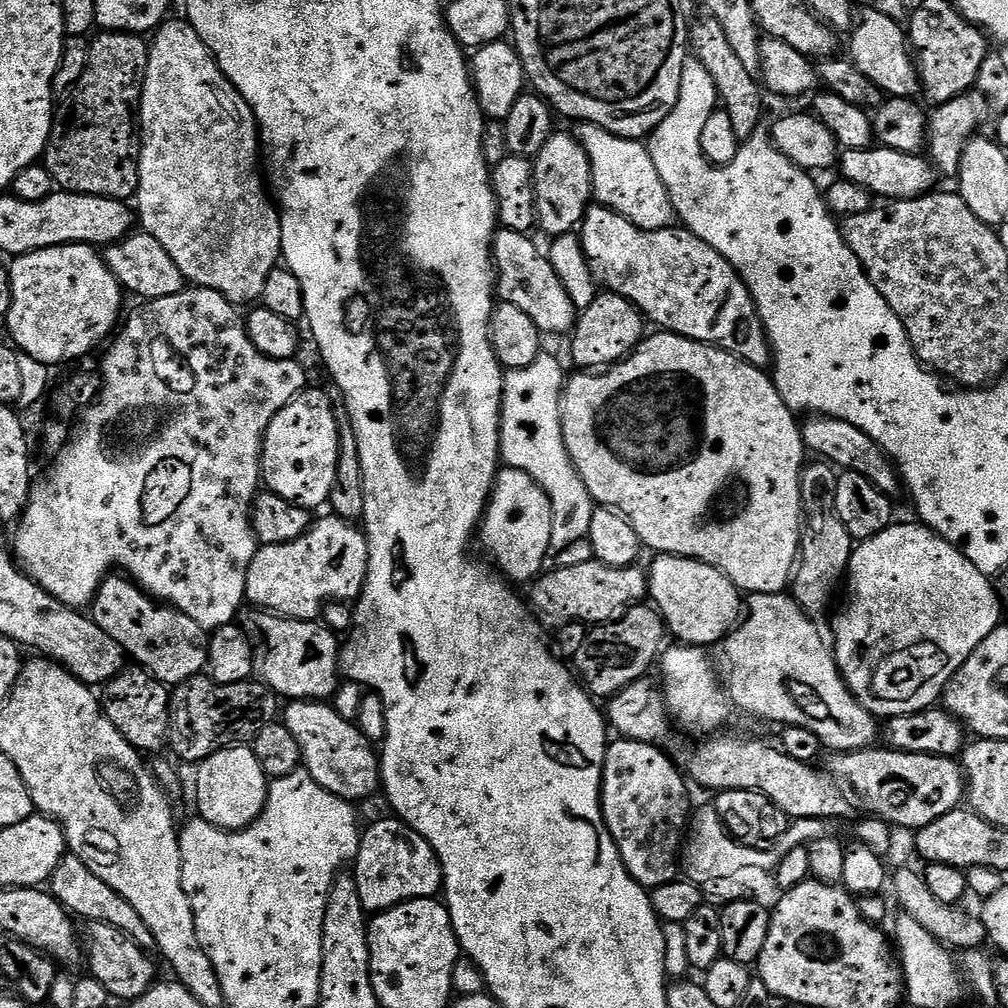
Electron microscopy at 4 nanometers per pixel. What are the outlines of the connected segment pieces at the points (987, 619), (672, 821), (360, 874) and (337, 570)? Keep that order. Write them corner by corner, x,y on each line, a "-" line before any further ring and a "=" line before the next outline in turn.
893,522
876,536
859,541
852,549
852,557
848,559
846,584
847,580
848,589
844,592
844,605
837,610
836,617
832,620
830,639
836,649
836,661
840,667
840,673
844,676
844,681
848,684
848,689
856,695
856,700
863,708
877,718
914,714
924,711
925,708
933,707
943,697
945,686
952,681
954,674
962,666
962,662
966,662
966,658
970,658
974,649
1002,624
1002,620
1000,620
1002,600
993,581
966,559
953,544
946,542
941,536
931,532
929,528
919,522
913,522
913,524
=
627,738
613,739
606,750
606,758
604,759
604,777
602,778
602,786
600,787
600,809
604,815
604,821
608,827
610,838
614,838
614,846
618,846
618,854
622,858
622,862
626,866
628,873
630,873
642,887
649,890
662,886
663,884
668,884
672,880
677,879
678,865
682,860
682,845
690,819
690,807
688,808
689,785
686,783
685,773
681,771
681,769
680,772
676,769
675,762
672,761
662,749
663,747
655,744
638,742
637,740
629,740
=
399,818
391,819
376,820
369,828
367,825
363,829
360,848
354,857
354,865
356,864
354,875
358,886
358,898
362,898
362,906
365,913
368,914
387,912
395,904
402,904
406,900
435,897
441,891
444,883
444,875
432,847
409,824
405,824
=
328,514
332,516
324,516
320,521
313,523
304,535
299,536
294,542
286,542
285,544
266,544
257,551
256,557
250,562
250,570
246,578
246,586
244,587
247,599
253,600
260,610
267,610
281,618
289,620
316,620
319,612
323,610
324,604
328,604
331,600
344,600
340,602
355,602
359,600
360,593
364,591
364,583
368,577
368,537
364,535
359,527
352,525
351,519
345,518
339,514

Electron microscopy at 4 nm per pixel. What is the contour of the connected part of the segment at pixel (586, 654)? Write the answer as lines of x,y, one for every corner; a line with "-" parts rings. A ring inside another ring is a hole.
640,606
629,607
619,618
595,625
586,634
582,650
578,650
574,657
575,667
578,672
580,667
579,675
586,681
593,697
611,698
621,692
626,685
645,679
649,675
648,667
651,664
653,667
661,655
666,625
660,613
652,606
636,607

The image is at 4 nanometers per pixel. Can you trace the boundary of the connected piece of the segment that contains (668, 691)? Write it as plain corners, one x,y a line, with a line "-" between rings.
685,644
675,645
677,648
663,649
658,660
662,683
662,695
665,705
676,720
688,732
704,732
700,734
716,734
728,720
730,701
718,679
718,672
712,669
703,647

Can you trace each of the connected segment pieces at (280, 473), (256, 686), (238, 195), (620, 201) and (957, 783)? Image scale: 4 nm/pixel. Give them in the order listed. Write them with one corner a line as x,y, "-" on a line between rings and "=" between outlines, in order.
305,390
292,399
281,412
270,422
270,426
264,431
264,450
262,453
262,480
267,491
273,492
275,496
280,496
283,500
288,500
291,504
296,504
300,508
315,510
316,507
327,505
330,486
334,486
336,481
336,463
338,462
338,446
340,445
340,432
336,428
337,413
332,413
332,404
328,401
328,396
324,392
311,392
=
201,674
175,689
170,721
170,748
172,744
173,750
186,763
196,766
223,748
247,745
277,719
276,703
276,693
259,679
240,680
237,684
217,684
215,680
=
187,18
180,20
165,19
155,29
148,46
148,65
144,71
144,83
140,85
140,107
138,109
138,159
140,161
140,185
134,197
134,208
138,213
138,224
148,232
174,258
178,270
182,270
185,281
201,288
218,291
232,304
242,306
247,300
259,301
264,294
266,278
282,260
282,226
277,205
270,199
262,179
262,168
256,165
256,159
262,156
262,137
258,131
256,115
242,98
242,94
226,78
226,74
212,57
211,50
196,36
194,26
=
593,124
575,125
574,135
584,145
592,167
592,194
597,205
617,212
643,232
671,228
677,219
666,186
654,166
647,143
624,140
=
873,746
831,758
832,775
847,785
854,796
856,791
855,799
860,799
875,819
885,820
896,830
930,826
930,822
942,818
942,814
950,814
950,810
961,807
966,800
964,769
950,756
897,752
895,748

